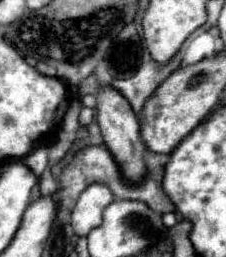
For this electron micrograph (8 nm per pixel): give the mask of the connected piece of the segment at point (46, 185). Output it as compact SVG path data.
M45 170L43 176L41 176L41 192L43 194L51 194L57 190L57 178L51 174L51 170Z

